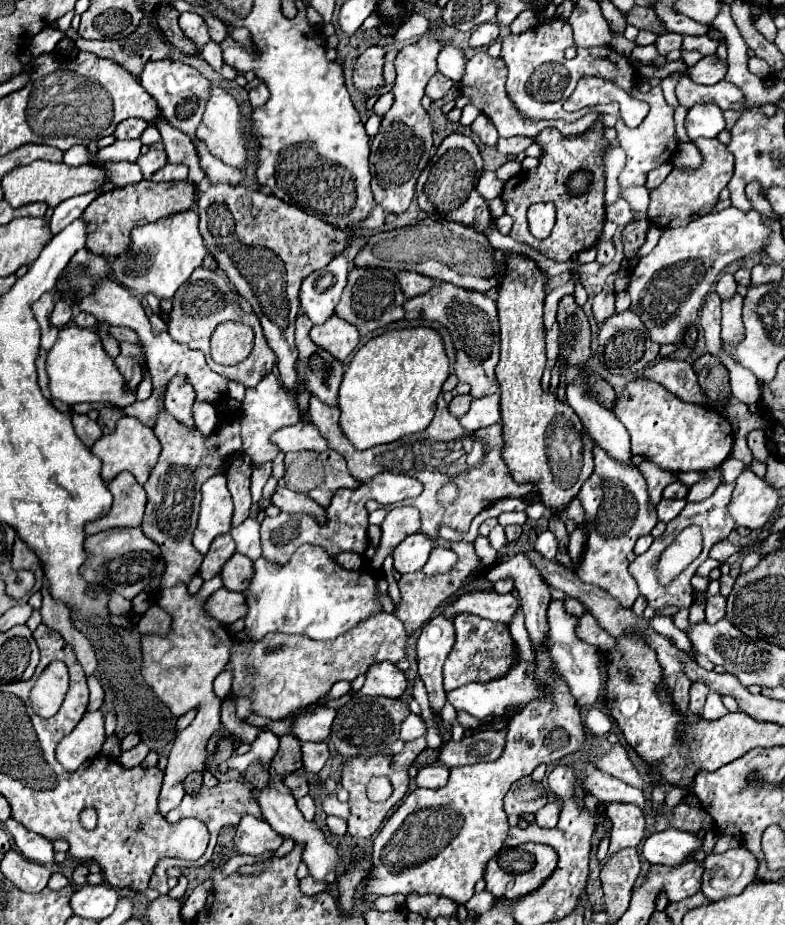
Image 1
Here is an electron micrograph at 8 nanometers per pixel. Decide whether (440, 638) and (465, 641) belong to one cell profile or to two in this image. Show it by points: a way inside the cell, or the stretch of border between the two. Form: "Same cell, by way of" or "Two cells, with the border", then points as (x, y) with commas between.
Two cells, with the border (447, 692), (443, 686), (442, 673), (446, 657), (448, 657), (448, 655), (450, 654), (450, 651), (453, 647), (453, 640), (455, 640), (453, 618)

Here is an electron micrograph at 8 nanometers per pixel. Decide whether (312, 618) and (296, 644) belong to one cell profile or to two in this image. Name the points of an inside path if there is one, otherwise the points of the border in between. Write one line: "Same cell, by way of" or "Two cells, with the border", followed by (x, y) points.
Two cells, with the border (257, 641), (261, 641), (268, 633), (273, 632), (302, 634), (320, 641), (333, 641), (340, 637), (340, 635), (350, 631)

